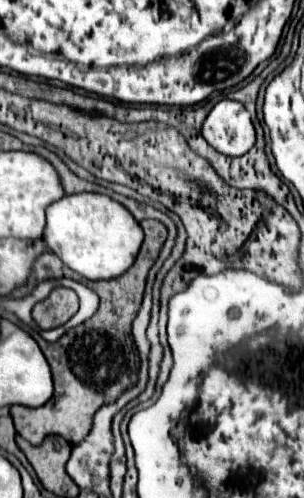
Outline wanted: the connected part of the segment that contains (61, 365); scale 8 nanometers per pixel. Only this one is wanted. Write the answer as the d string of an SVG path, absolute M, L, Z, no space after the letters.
M142 220L140 224L146 234L144 244L140 248L140 254L138 254L134 266L130 270L126 270L120 278L114 278L110 282L86 280L78 272L72 272L68 266L64 266L56 254L46 252L36 260L28 284L18 288L14 294L10 294L10 298L24 298L34 290L34 286L38 282L58 280L58 278L66 276L66 278L74 278L74 280L94 288L100 296L98 312L84 324L66 332L58 342L46 342L38 332L30 332L34 336L34 340L40 344L40 348L52 368L54 396L40 408L12 406L10 414L14 418L16 432L34 446L42 444L42 440L48 434L62 436L70 444L80 444L92 430L92 416L98 412L98 408L116 400L116 396L120 396L120 392L126 392L138 380L140 358L138 358L138 350L134 346L134 338L132 338L132 320L136 318L136 314L140 310L148 272L150 272L152 264L156 262L162 246L166 242L166 236L168 236L166 226L158 220Z

